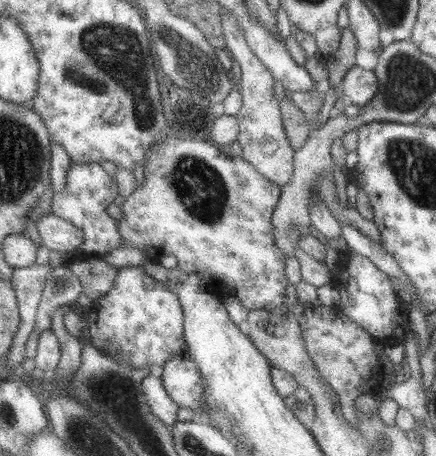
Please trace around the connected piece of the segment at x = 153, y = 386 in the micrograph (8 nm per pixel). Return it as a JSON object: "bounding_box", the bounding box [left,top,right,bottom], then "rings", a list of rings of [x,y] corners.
{"bounding_box":[143,371,179,426],"rings":[[[160,371],[147,376],[143,380],[143,388],[153,412],[169,426],[177,424],[177,414],[179,414],[179,404],[177,404],[165,388],[163,377]]]}

